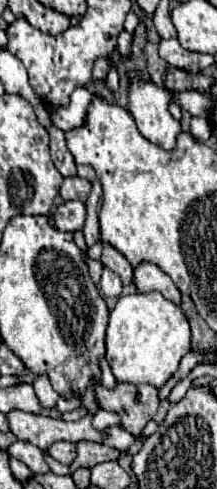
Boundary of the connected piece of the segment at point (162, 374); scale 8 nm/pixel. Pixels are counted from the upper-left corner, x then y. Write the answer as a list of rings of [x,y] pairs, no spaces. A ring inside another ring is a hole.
[[[136,292],[132,296],[122,296],[110,312],[106,328],[106,358],[116,380],[130,384],[146,382],[162,388],[178,370],[186,352],[190,352],[190,322],[184,316],[184,310],[172,300],[166,300],[160,292]]]

